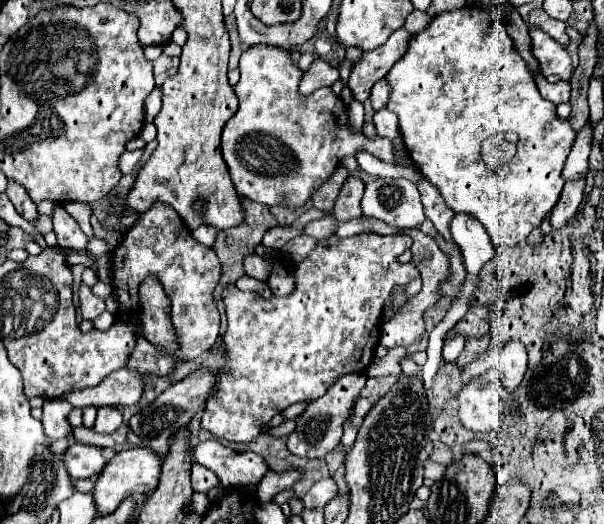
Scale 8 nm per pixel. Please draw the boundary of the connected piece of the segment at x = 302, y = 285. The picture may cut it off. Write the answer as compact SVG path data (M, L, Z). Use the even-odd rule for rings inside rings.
M361 233L353 237L329 237L319 241L317 249L297 265L295 293L289 297L263 299L251 291L239 291L229 287L223 293L229 331L223 341L229 349L225 361L225 375L221 377L217 395L209 399L203 411L201 427L227 441L253 441L265 423L293 403L321 397L339 375L363 373L375 357L375 345L379 343L383 305L395 285L411 283L419 271L415 265L399 265L397 255L411 247L409 235L375 235Z

